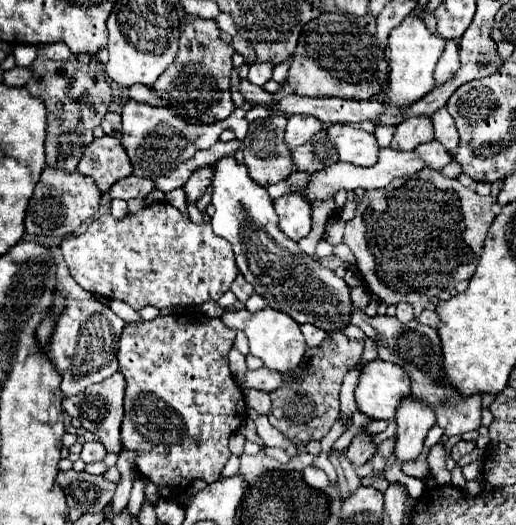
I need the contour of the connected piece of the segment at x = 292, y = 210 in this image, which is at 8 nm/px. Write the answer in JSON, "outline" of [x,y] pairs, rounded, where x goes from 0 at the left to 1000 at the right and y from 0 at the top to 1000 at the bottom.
{"outline":[[[547,371],[531,383],[543,413],[543,436],[570,459],[601,444],[601,387],[589,371]]]}

